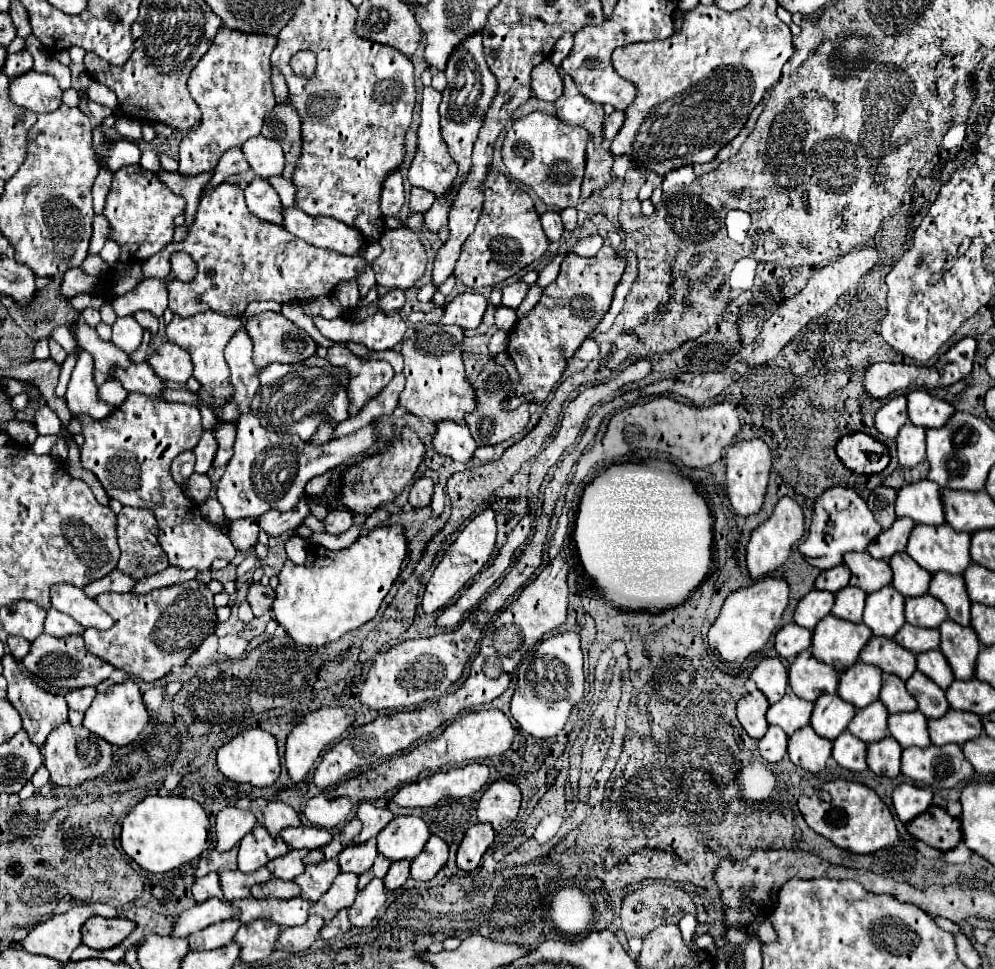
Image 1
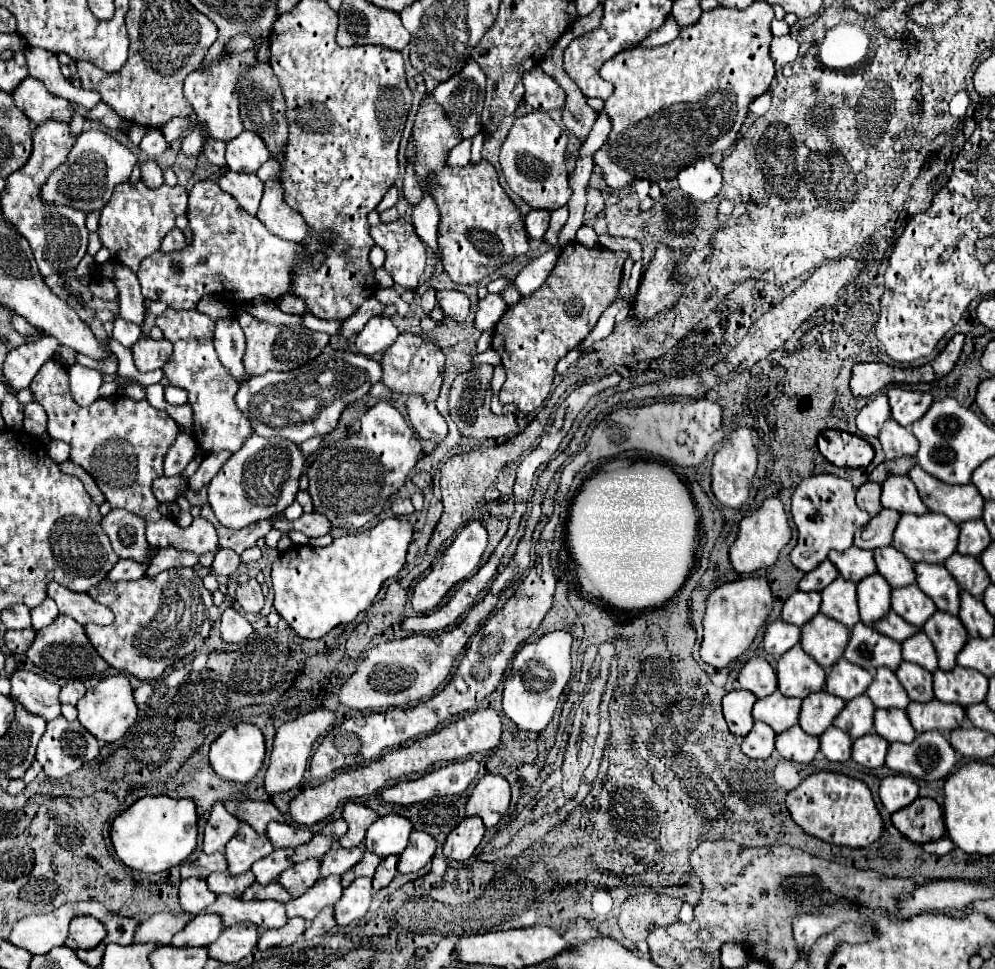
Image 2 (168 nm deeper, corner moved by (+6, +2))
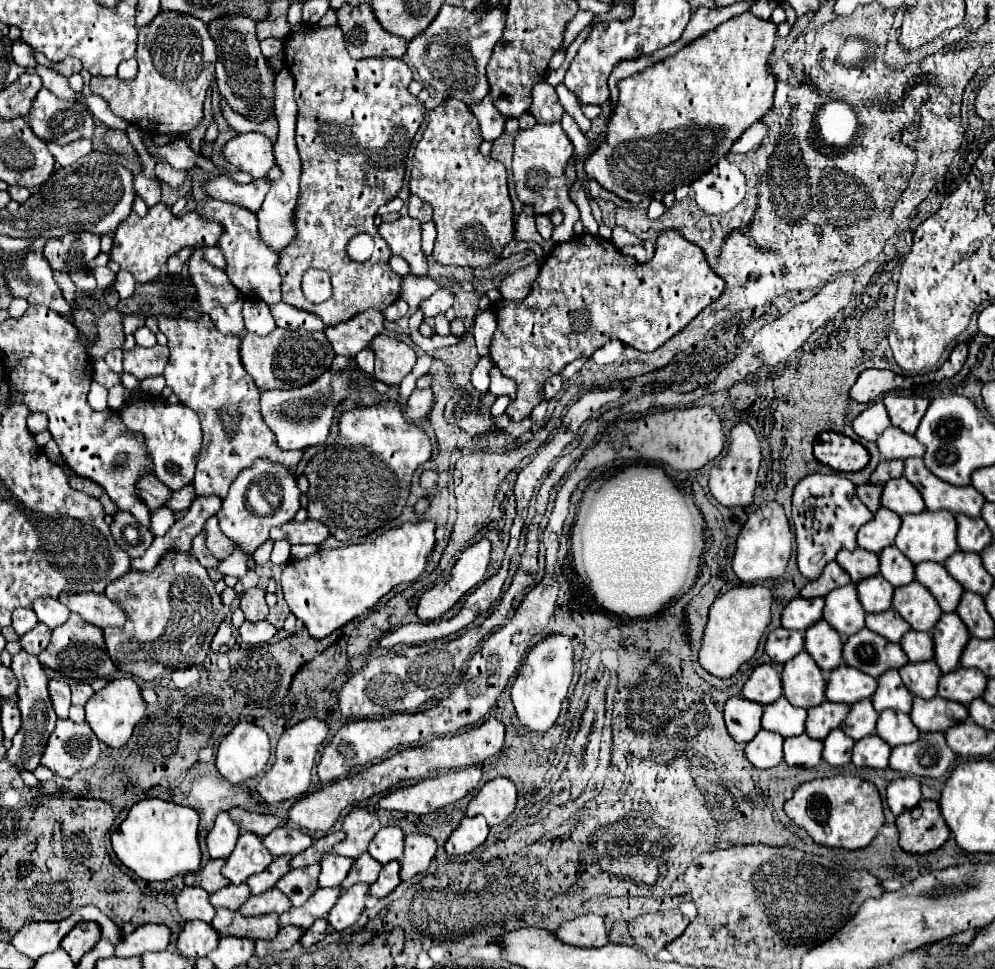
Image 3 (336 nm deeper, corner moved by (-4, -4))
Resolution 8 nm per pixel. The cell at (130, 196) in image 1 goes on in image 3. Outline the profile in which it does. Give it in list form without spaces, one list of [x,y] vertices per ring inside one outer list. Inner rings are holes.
[[[157,203],[157,205],[149,207],[145,217],[139,217],[139,215],[135,215],[135,211],[131,211],[131,215],[117,227],[117,231],[113,235],[111,259],[115,263],[119,263],[121,269],[129,271],[137,283],[151,283],[161,275],[167,259],[173,253],[177,253],[179,249],[183,249],[187,245],[191,245],[191,247],[215,245],[221,231],[223,229],[217,223],[203,219],[201,215],[197,215],[197,211],[189,211],[185,215],[173,215],[171,205]]]

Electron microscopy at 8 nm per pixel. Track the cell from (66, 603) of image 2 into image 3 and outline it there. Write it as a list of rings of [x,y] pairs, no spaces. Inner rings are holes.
[[[61,593],[59,601],[69,607],[69,611],[79,613],[83,621],[97,625],[97,627],[123,627],[125,613],[109,601],[105,595],[99,593],[79,593],[79,595],[67,595]]]

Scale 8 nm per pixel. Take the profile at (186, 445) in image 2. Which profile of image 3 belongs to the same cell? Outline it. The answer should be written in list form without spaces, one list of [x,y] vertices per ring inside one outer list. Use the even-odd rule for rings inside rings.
[[[139,397],[121,409],[121,419],[131,431],[145,435],[147,449],[153,459],[153,475],[157,475],[173,491],[179,491],[193,481],[197,455],[201,451],[201,425],[197,413],[183,407],[183,403],[171,405],[161,397]]]

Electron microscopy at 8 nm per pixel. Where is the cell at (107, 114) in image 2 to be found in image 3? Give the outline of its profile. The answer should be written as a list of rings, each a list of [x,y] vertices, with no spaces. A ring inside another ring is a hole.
[[[41,87],[29,109],[29,125],[43,141],[67,145],[81,137],[91,137],[95,119],[79,101],[57,99],[51,91]]]

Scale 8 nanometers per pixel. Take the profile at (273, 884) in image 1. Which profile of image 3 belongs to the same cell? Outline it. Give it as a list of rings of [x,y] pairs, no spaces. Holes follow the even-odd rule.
[[[277,887],[261,893],[261,895],[255,895],[251,897],[241,909],[239,913],[247,915],[247,917],[253,917],[253,915],[265,915],[265,913],[285,913],[289,911],[293,905],[291,905],[291,899],[285,897],[281,891],[277,891]]]

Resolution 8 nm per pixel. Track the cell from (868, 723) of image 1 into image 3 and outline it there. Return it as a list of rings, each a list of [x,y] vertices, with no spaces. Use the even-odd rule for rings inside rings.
[[[871,699],[857,701],[855,705],[851,705],[849,715],[847,715],[845,721],[841,723],[841,729],[843,729],[843,733],[845,733],[847,737],[859,741],[859,739],[863,739],[863,737],[875,733],[877,717],[879,717],[879,713],[875,711]]]

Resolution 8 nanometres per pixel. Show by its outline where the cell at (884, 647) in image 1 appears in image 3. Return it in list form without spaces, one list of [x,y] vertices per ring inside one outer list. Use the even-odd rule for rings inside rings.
[[[867,627],[845,641],[843,659],[847,665],[871,677],[879,677],[885,671],[899,669],[905,663],[909,663],[901,645],[883,639],[881,635],[869,631]]]

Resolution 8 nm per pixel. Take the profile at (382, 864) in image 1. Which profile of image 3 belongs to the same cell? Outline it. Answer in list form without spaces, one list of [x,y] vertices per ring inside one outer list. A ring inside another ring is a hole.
[[[369,853],[359,855],[359,857],[357,857],[357,861],[353,863],[353,871],[349,871],[347,879],[349,879],[351,883],[363,881],[363,883],[373,885],[373,883],[377,881],[377,877],[379,877],[381,867],[383,867],[383,865],[381,865],[381,863],[377,863]]]

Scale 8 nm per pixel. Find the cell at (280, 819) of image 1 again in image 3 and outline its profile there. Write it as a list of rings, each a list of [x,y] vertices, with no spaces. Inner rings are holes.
[[[237,807],[231,809],[229,813],[231,813],[233,821],[237,821],[243,831],[251,831],[251,833],[255,833],[255,835],[259,835],[259,837],[265,837],[265,835],[269,835],[275,827],[285,825],[285,821],[283,821],[281,817],[269,815],[269,813],[267,813],[267,815],[261,815],[261,813],[243,811],[241,817],[237,817]]]

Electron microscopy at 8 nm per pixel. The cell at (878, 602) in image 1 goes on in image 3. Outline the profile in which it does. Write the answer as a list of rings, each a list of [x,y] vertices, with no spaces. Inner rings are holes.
[[[875,575],[857,583],[859,601],[867,613],[883,613],[891,607],[893,601],[893,585],[883,579],[883,575]]]

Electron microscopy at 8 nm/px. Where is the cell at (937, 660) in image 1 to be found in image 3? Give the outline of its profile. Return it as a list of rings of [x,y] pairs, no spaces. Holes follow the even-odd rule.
[[[909,631],[903,635],[901,639],[901,647],[907,653],[909,661],[919,663],[919,661],[931,661],[935,655],[935,647],[933,647],[933,637],[931,633],[917,633],[917,631]]]

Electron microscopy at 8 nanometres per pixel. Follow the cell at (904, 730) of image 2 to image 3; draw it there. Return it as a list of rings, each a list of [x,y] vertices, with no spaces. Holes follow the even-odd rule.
[[[887,709],[879,715],[877,735],[881,739],[885,739],[891,747],[897,747],[897,745],[907,745],[907,743],[917,741],[919,729],[913,725],[913,721],[907,713]]]

